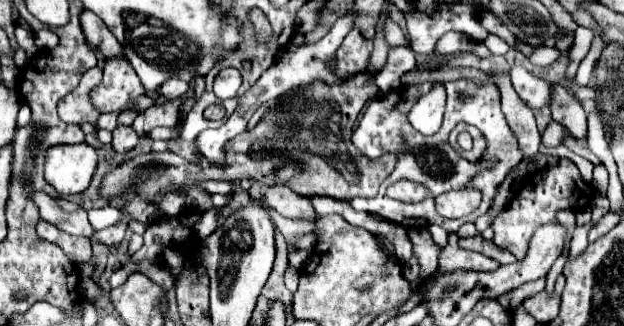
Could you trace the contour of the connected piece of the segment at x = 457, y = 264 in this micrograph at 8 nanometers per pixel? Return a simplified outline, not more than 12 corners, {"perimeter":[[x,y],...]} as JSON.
{"perimeter":[[457,233],[440,253],[436,275],[494,271],[494,259],[460,249]]}

